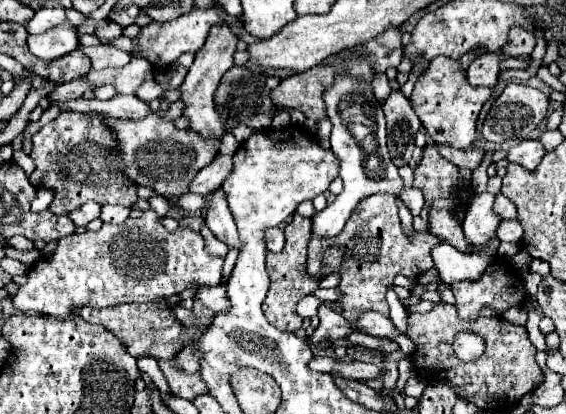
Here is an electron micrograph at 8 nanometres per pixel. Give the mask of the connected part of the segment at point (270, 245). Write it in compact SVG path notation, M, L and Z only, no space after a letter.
M278 227L266 229L264 237L266 237L266 249L268 251L282 251L284 249L284 231L282 229L278 229Z

